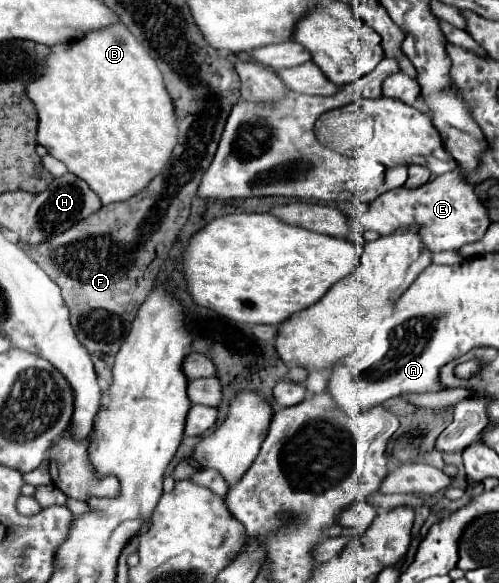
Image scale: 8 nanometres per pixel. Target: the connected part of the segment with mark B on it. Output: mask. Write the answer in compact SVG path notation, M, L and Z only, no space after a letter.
M121 23L107 25L101 31L89 31L81 39L63 45L65 47L51 47L47 67L27 85L27 97L35 103L39 115L37 143L43 145L49 155L63 161L73 175L87 181L103 205L125 201L149 185L177 143L175 111L161 71L143 45Z

